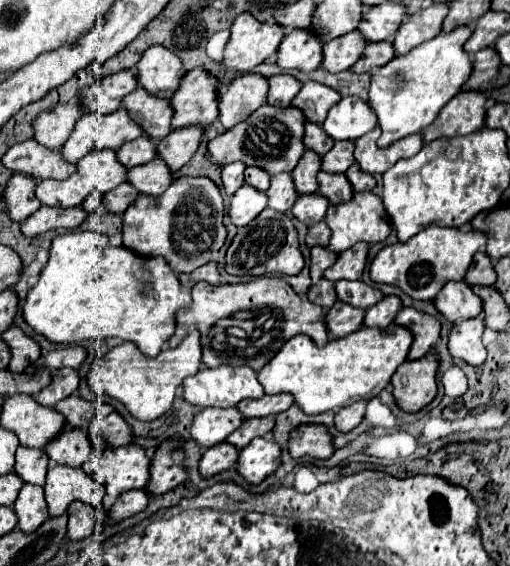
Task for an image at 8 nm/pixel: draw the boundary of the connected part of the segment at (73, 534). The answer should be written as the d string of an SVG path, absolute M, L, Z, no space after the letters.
M74 501L68 507L68 537L70 539L84 539L88 535L94 533L96 525L108 519L108 511L106 509L96 509L90 503L82 503L82 501Z

